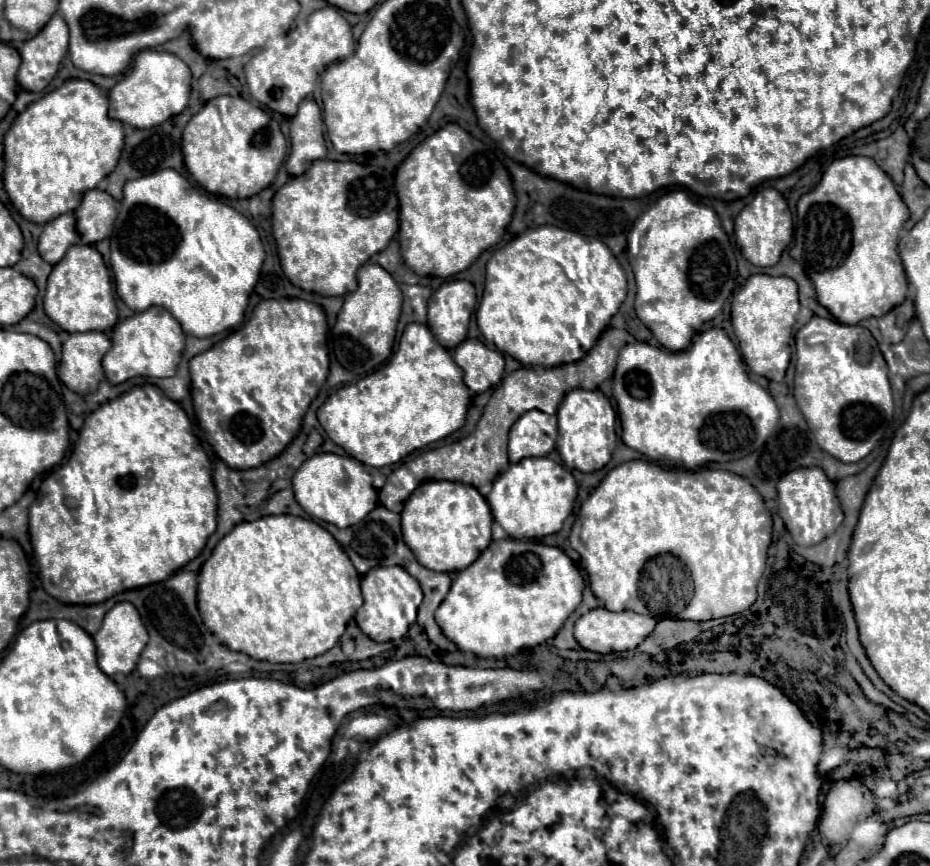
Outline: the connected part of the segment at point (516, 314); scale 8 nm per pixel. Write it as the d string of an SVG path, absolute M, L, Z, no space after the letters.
M553 225L529 229L493 253L487 261L485 291L477 309L477 325L485 341L521 365L555 367L579 361L599 339L627 295L627 277L609 247Z

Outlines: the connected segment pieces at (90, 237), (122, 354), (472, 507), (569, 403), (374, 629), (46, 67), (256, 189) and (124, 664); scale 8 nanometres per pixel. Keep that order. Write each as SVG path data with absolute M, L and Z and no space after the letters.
M101 189L83 193L83 203L73 211L81 243L95 245L109 237L117 219L117 201Z
M151 307L117 323L111 331L111 341L113 347L103 357L103 369L109 383L119 385L133 377L173 377L185 347L185 333L167 309Z
M425 481L421 483L411 497L405 501L401 511L401 527L403 527L403 541L411 547L419 563L433 571L461 571L469 567L491 543L491 509L485 497L471 485L453 483L453 481Z
M573 389L565 395L563 403L557 411L558 437L556 450L563 463L569 469L579 469L583 473L599 471L609 459L615 449L615 411L609 399L597 391Z
M373 567L367 575L361 577L361 591L365 603L357 611L355 621L359 629L373 641L401 639L407 633L409 625L415 623L423 593L419 583L411 579L411 575L407 575L407 571L403 571L401 567Z
M55 13L51 21L21 49L21 67L17 81L27 91L43 91L55 77L61 59L67 53L69 31L65 19Z
M221 95L221 97L207 101L205 107L197 115L193 115L193 119L187 123L183 131L185 167L191 173L194 182L213 195L221 195L229 199L253 197L261 193L265 187L269 187L285 155L287 155L287 141L281 129L277 131L277 121L273 121L261 107L251 105L243 97Z
M121 601L117 603L103 619L103 625L101 629L93 635L93 641L95 641L95 647L97 647L97 659L99 659L99 667L109 675L113 677L115 673L131 673L137 665L137 661L141 659L141 651L143 647L147 645L149 641L149 635L147 635L147 629L143 627L141 619L139 619L139 613L137 609L127 603L127 601Z

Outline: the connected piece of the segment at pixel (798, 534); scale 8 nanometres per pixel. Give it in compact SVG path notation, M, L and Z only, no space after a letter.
M801 467L787 473L777 483L779 515L797 545L817 545L831 535L843 521L843 511L835 495L835 483L819 467Z

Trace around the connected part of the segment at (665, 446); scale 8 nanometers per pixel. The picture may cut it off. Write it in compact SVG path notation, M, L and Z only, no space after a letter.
M709 329L701 333L695 337L691 347L677 353L649 343L625 345L619 351L613 375L613 397L617 401L617 413L623 427L621 439L625 445L647 455L651 461L681 465L691 471L705 463L733 461L757 451L779 421L773 397L749 379L737 347L723 329Z

